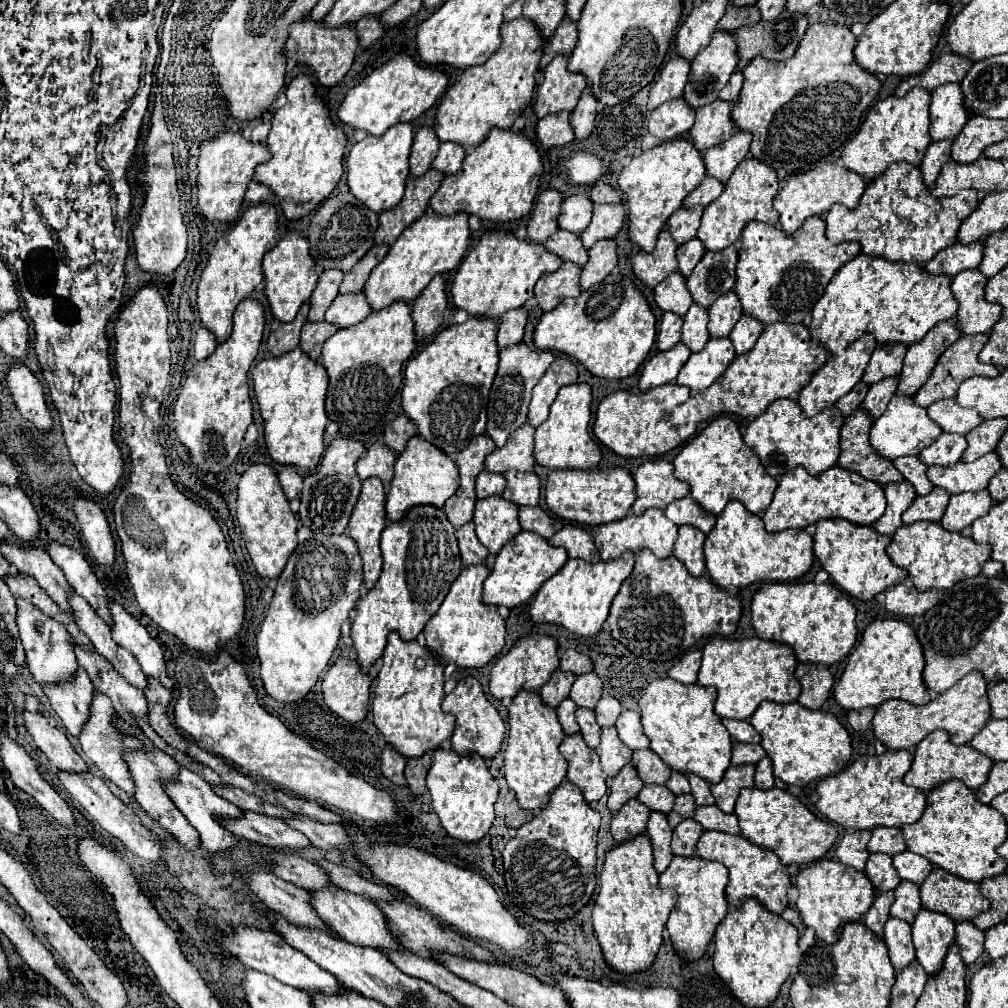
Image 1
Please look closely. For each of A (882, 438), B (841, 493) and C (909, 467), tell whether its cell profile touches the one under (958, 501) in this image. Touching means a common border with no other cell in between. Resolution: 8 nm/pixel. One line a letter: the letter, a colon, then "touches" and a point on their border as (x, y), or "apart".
A: apart
B: apart
C: apart

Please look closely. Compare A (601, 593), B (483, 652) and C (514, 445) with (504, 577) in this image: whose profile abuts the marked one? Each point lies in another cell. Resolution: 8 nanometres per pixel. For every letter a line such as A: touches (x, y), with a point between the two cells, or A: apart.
A: touches (551, 576)
B: touches (482, 591)
C: apart

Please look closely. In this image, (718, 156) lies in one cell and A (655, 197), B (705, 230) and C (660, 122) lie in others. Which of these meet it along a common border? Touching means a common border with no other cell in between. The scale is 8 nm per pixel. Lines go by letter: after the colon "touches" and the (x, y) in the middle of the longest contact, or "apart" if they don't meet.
A: touches (703, 164)
B: touches (735, 168)
C: apart

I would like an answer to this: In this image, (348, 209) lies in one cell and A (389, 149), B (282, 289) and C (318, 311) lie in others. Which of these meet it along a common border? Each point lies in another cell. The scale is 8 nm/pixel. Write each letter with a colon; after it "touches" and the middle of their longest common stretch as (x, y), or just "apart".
A: touches (363, 203)
B: touches (311, 256)
C: touches (333, 268)

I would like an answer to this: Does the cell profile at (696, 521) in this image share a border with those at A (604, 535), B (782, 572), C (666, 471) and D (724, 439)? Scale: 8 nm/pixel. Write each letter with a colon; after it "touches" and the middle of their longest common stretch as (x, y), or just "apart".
A: touches (670, 520)
B: touches (713, 525)
C: touches (675, 500)
D: touches (701, 506)

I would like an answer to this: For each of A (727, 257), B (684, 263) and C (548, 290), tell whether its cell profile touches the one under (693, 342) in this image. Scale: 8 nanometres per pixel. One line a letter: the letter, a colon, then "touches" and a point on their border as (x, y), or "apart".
A: touches (700, 306)
B: apart
C: apart

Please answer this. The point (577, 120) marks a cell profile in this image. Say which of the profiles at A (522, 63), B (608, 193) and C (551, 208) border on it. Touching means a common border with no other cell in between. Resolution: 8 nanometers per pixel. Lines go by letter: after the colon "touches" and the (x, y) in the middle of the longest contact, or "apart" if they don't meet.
A: apart
B: apart
C: apart

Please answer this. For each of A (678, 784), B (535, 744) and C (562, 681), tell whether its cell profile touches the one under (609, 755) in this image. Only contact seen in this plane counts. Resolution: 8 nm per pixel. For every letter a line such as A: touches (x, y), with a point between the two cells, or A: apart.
A: apart
B: apart
C: apart

